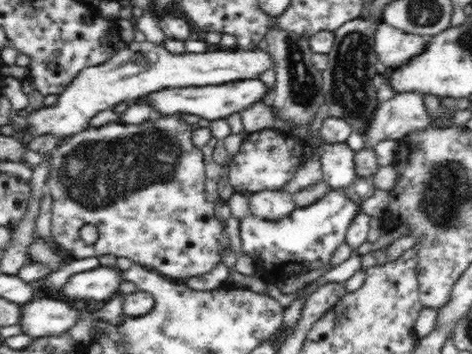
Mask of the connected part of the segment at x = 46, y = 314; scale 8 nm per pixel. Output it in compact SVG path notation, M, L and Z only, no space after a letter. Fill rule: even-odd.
M60 297L38 298L21 305L22 333L34 338L67 333L81 319L81 311Z

